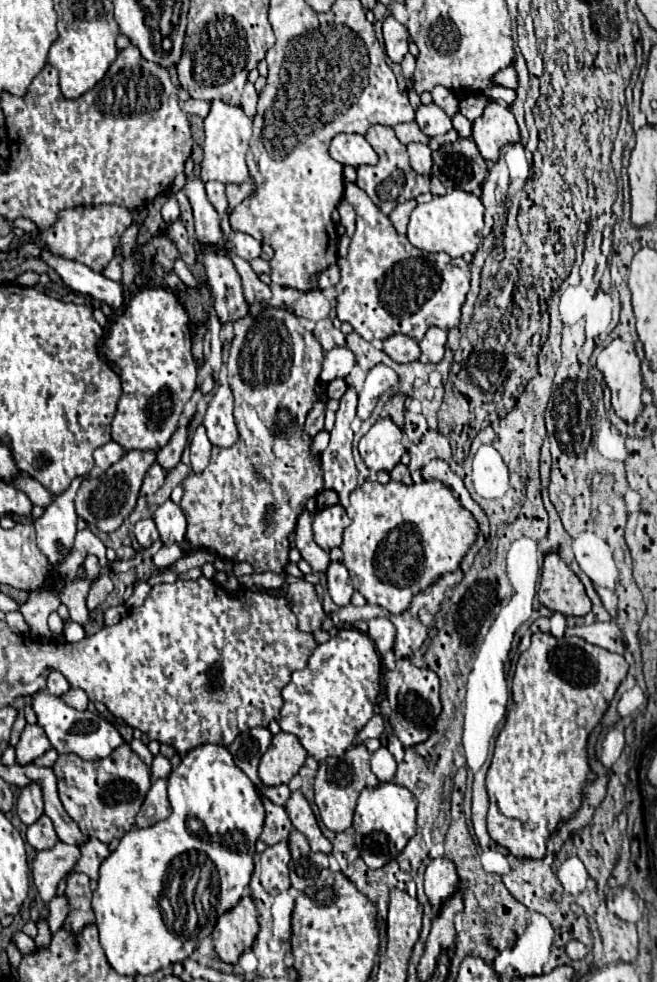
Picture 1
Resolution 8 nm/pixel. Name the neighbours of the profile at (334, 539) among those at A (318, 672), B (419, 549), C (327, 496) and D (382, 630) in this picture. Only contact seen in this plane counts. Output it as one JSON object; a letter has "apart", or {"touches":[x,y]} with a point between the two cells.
{"A":"apart","B":{"touches":[346,526]},"C":{"touches":[327,506]},"D":"apart"}

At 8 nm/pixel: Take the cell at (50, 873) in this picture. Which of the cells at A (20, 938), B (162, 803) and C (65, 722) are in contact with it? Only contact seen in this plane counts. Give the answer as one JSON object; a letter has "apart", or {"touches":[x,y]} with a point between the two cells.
{"A":"apart","B":"apart","C":"apart"}

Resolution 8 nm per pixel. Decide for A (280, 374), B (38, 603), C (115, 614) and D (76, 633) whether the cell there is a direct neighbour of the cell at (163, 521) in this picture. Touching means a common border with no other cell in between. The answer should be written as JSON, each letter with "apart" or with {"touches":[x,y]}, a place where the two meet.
{"A":{"touches":[186,521]},"B":"apart","C":"apart","D":"apart"}

